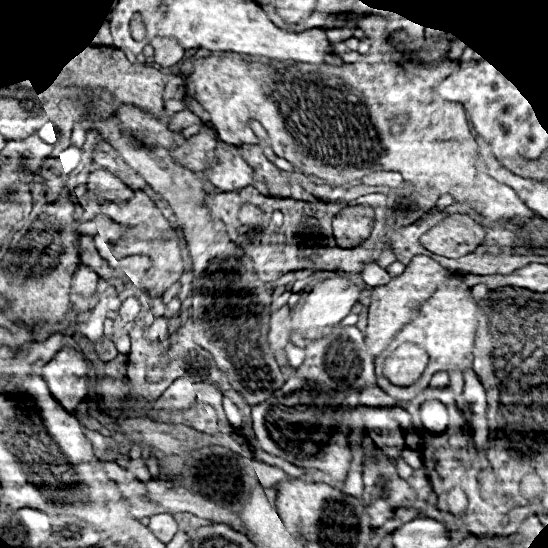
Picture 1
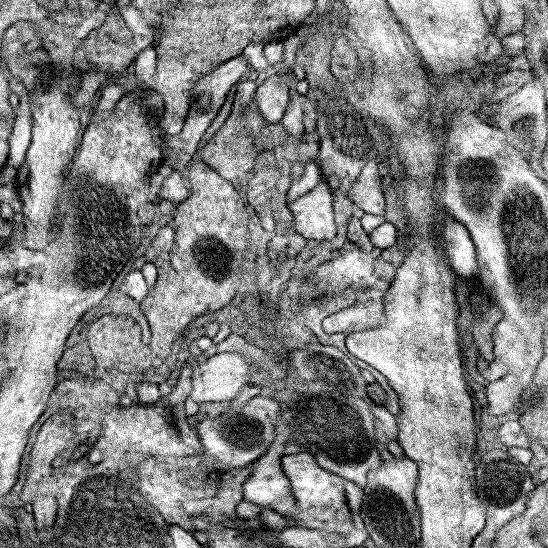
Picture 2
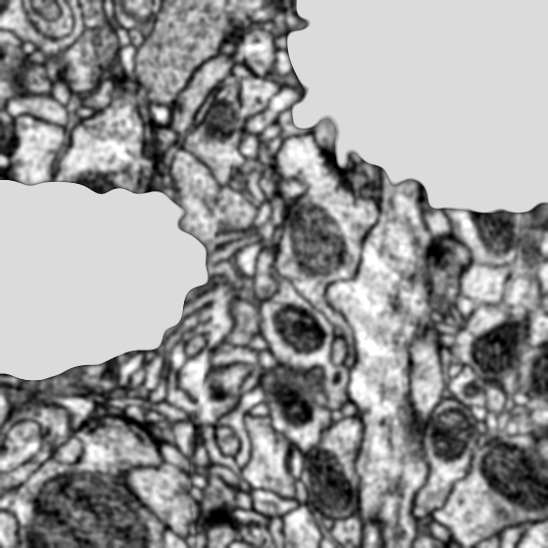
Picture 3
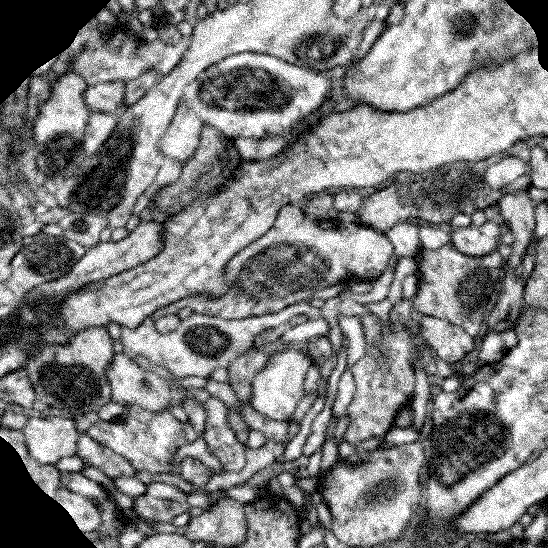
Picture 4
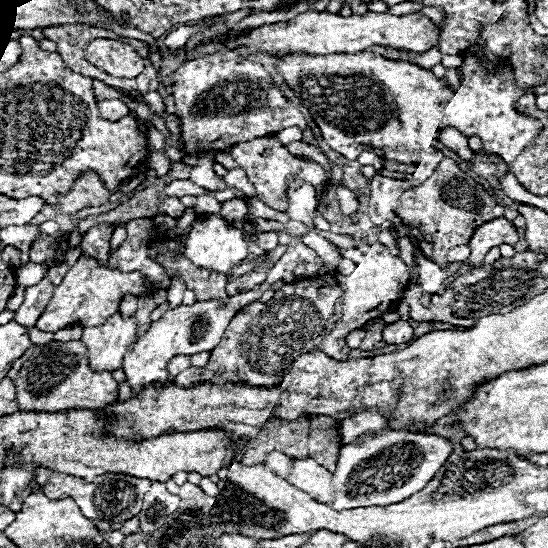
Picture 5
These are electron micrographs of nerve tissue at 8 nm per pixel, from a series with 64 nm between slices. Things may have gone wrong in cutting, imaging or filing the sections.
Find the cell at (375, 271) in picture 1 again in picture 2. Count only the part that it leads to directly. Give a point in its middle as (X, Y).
(151, 395)

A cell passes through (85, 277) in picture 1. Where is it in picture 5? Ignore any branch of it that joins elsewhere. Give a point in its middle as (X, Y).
(400, 332)

